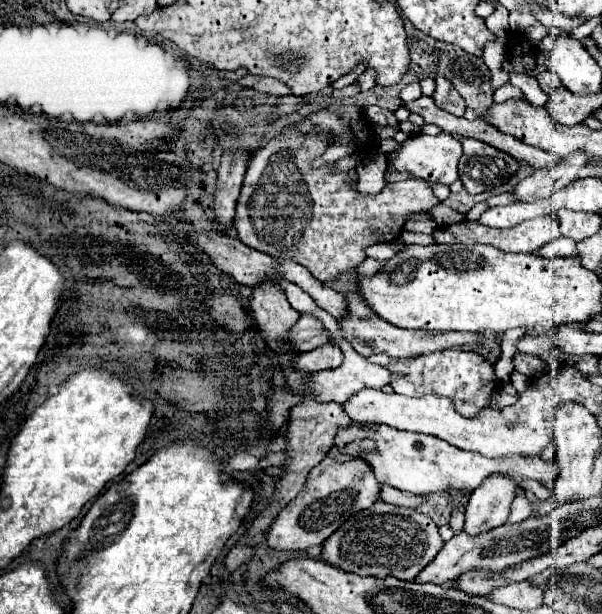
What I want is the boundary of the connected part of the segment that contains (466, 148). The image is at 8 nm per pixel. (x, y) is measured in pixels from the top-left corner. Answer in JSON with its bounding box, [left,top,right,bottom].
[459,138,519,194]

